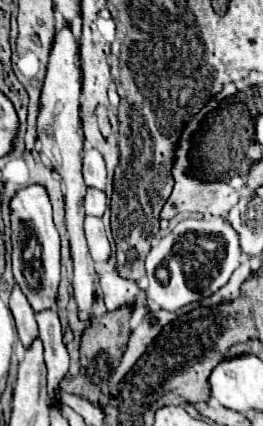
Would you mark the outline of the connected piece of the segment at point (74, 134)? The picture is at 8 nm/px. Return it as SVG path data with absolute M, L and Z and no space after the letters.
M64 25L56 31L50 57L48 57L48 69L44 87L40 93L40 113L38 113L38 149L44 155L46 163L50 163L62 177L64 191L66 191L66 229L70 239L70 251L74 261L74 299L78 303L80 319L90 317L90 307L94 303L94 295L98 291L98 275L94 271L94 261L88 253L86 239L84 239L84 193L86 183L82 179L82 147L84 137L80 135L80 77L82 69L78 67L78 43L74 33L70 31L70 25Z

